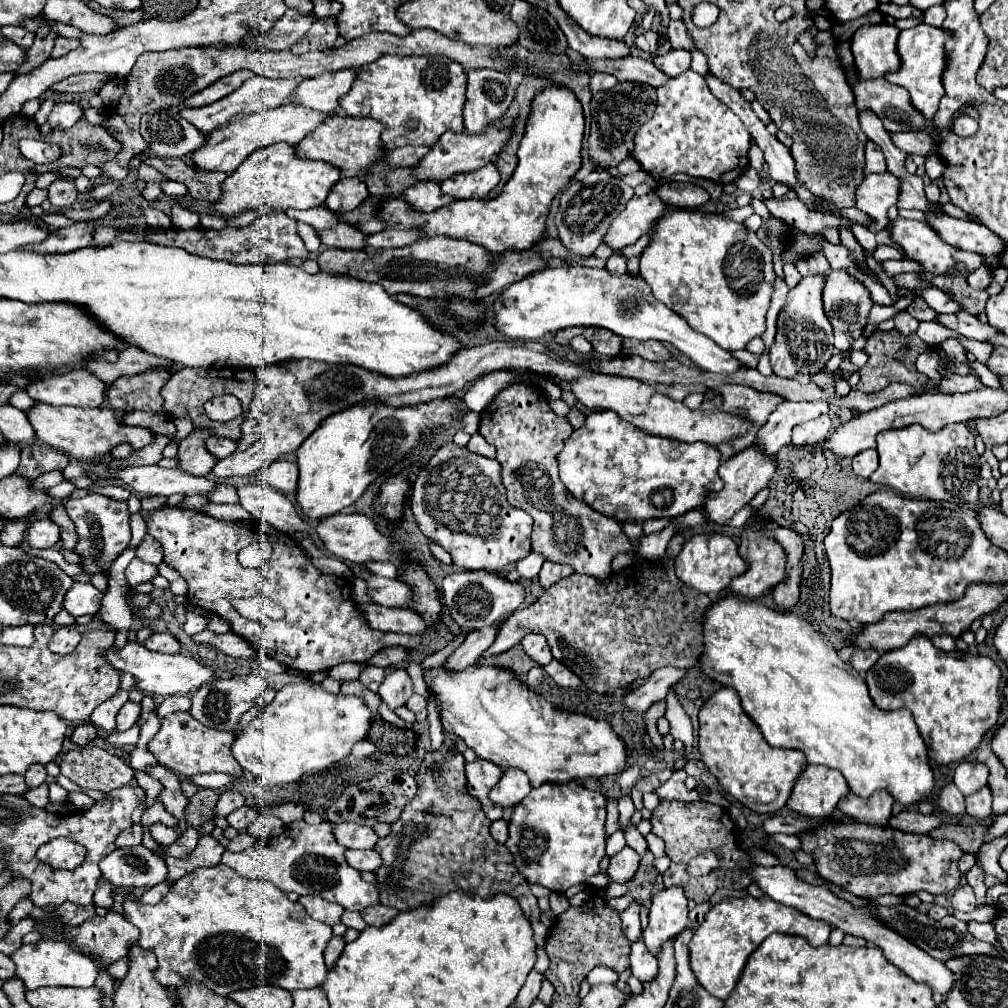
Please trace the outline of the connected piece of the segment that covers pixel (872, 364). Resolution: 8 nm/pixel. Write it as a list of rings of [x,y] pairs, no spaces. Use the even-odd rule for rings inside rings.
[[[889,331],[889,333],[875,333],[867,339],[867,345],[865,345],[865,353],[869,355],[869,361],[865,363],[865,367],[861,367],[861,381],[857,383],[857,389],[863,391],[863,393],[877,393],[881,389],[885,389],[889,383],[895,383],[895,381],[905,381],[917,389],[925,389],[929,379],[925,375],[921,375],[917,369],[915,369],[915,359],[919,353],[923,353],[929,345],[927,343],[921,343],[921,339],[917,335],[911,335],[911,337],[901,337],[897,331]],[[903,347],[909,347],[909,353],[901,357],[901,349]]]

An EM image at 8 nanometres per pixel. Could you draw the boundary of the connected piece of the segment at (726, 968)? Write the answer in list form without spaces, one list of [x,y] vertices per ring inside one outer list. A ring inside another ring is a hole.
[[[747,895],[743,899],[723,899],[721,903],[717,903],[715,907],[709,909],[703,925],[693,933],[693,939],[689,943],[691,969],[697,975],[697,981],[701,983],[701,987],[705,987],[711,995],[717,995],[719,999],[727,999],[729,993],[733,991],[733,987],[737,985],[749,955],[771,933],[801,935],[813,947],[819,947],[829,941],[831,925],[825,921],[809,919],[805,913],[801,913],[793,907],[781,905],[767,895],[761,899],[755,899],[751,895]]]

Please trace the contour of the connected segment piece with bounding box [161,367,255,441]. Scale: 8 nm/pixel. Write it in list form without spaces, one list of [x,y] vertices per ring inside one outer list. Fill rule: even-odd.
[[[181,367],[177,373],[173,373],[173,377],[169,379],[169,383],[163,387],[163,399],[165,399],[165,411],[173,417],[181,417],[181,415],[189,415],[195,423],[195,427],[211,427],[215,431],[217,437],[227,437],[227,439],[239,439],[241,437],[241,423],[245,419],[245,411],[253,399],[253,383],[251,383],[253,373],[251,371],[241,371],[241,369],[229,369],[229,367],[209,367],[209,369],[201,369],[201,367]],[[215,395],[237,395],[237,399],[243,403],[243,413],[237,419],[231,419],[227,423],[215,423],[211,421],[205,411],[203,405],[215,397]]]

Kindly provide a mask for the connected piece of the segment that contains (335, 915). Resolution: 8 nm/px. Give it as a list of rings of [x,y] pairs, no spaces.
[[[299,897],[299,903],[305,907],[305,911],[309,913],[309,917],[327,923],[327,925],[335,925],[341,921],[343,915],[343,907],[337,903],[329,903],[321,897]]]

